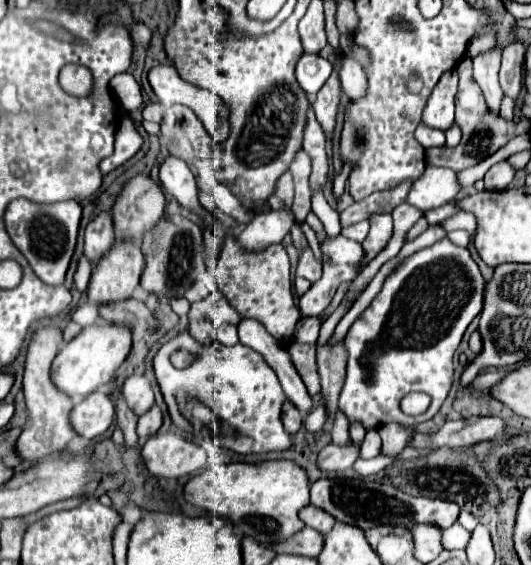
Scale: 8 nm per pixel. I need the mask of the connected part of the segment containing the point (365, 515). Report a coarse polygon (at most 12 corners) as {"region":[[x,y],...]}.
{"region":[[318,478],[310,502],[362,530],[448,528],[460,506],[366,478]]}

